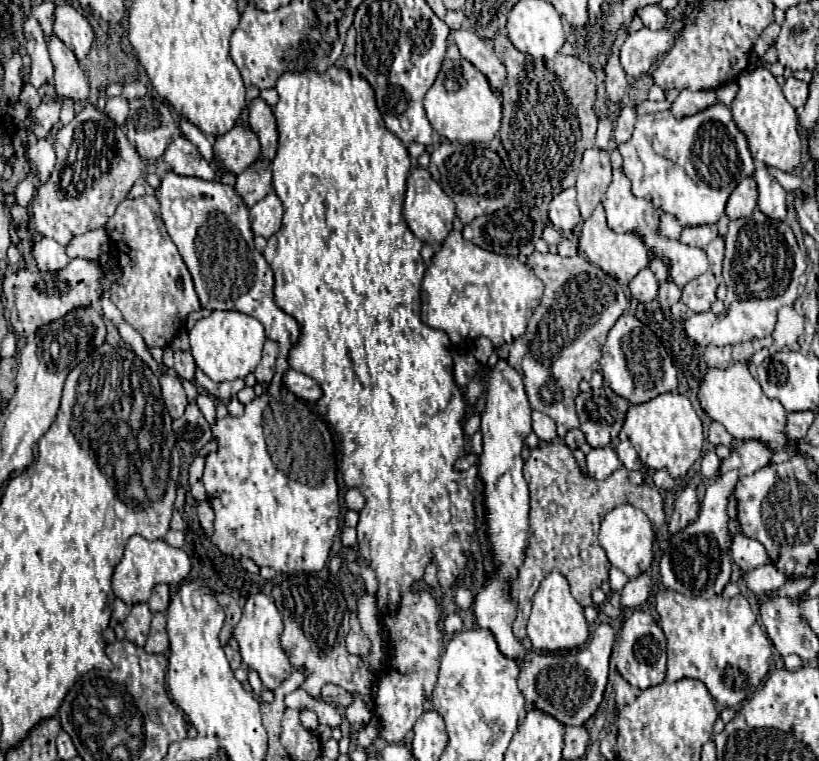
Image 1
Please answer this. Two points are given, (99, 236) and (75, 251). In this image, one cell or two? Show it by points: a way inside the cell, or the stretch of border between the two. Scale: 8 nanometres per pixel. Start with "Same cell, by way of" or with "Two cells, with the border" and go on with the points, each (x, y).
Same cell, by way of (85, 241)

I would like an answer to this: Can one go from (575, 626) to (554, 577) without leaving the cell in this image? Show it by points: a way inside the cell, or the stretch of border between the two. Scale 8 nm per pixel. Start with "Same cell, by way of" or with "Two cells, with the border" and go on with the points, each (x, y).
Same cell, by way of (567, 602)

